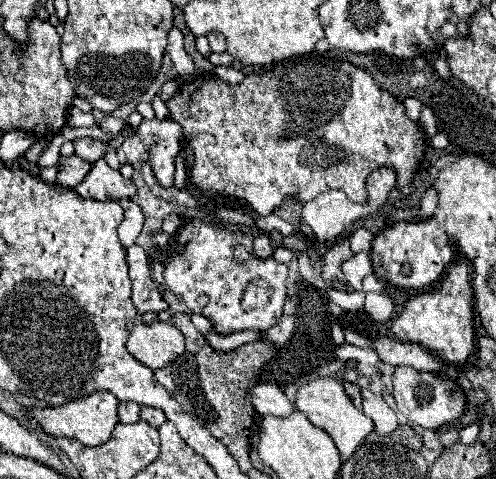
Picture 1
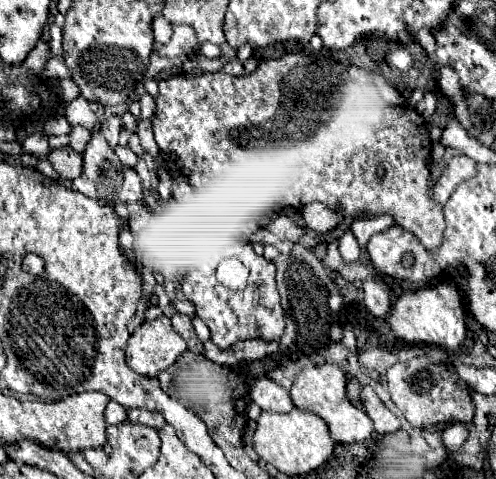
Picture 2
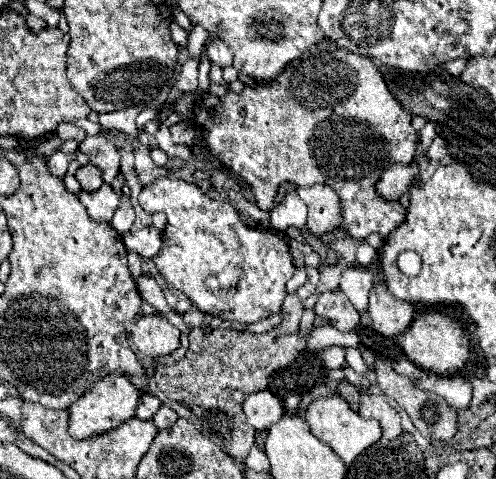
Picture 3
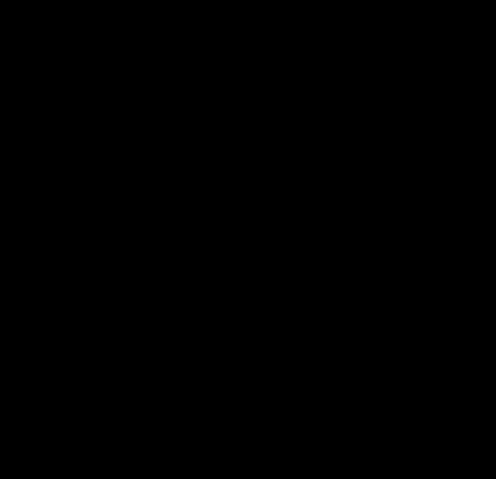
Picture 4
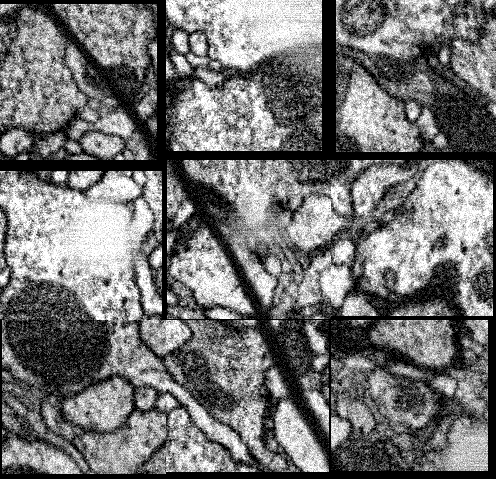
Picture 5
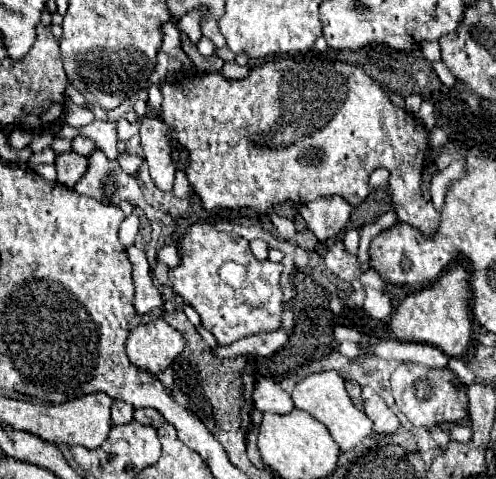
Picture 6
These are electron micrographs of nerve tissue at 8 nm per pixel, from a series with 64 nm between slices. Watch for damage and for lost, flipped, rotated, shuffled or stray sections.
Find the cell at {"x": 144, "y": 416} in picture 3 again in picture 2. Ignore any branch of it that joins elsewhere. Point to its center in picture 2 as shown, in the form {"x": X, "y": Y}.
{"x": 115, "y": 414}

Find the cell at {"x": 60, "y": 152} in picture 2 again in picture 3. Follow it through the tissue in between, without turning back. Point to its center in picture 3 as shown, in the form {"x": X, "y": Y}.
{"x": 91, "y": 179}

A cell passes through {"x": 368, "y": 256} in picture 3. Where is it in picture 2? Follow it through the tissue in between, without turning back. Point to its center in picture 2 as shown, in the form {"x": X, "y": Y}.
{"x": 350, "y": 249}

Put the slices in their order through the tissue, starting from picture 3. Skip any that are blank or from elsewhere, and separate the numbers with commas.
3, 5, 1, 6, 2

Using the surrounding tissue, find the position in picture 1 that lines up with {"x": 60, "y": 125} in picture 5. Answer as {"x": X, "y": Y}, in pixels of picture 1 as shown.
{"x": 57, "y": 129}

